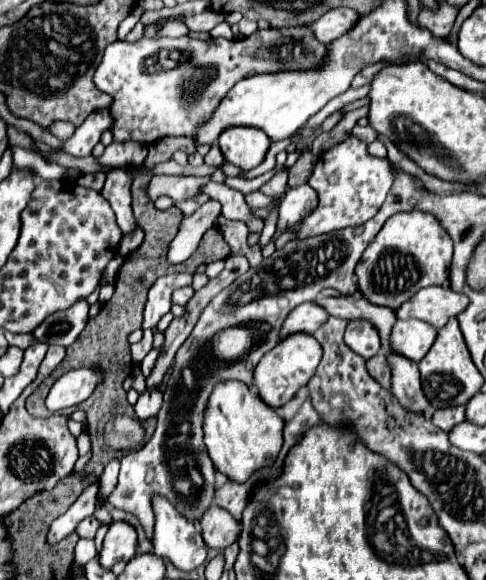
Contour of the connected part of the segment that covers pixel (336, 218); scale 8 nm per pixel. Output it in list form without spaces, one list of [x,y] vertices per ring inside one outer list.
[[[347,137],[345,141],[329,147],[321,153],[317,167],[313,167],[313,175],[309,185],[317,189],[319,205],[317,209],[305,217],[303,221],[295,223],[287,231],[295,231],[295,239],[307,239],[315,235],[325,235],[331,231],[339,231],[345,227],[357,227],[369,221],[385,201],[395,179],[395,171],[389,159],[379,159],[369,155],[367,143],[359,141],[357,137]]]

